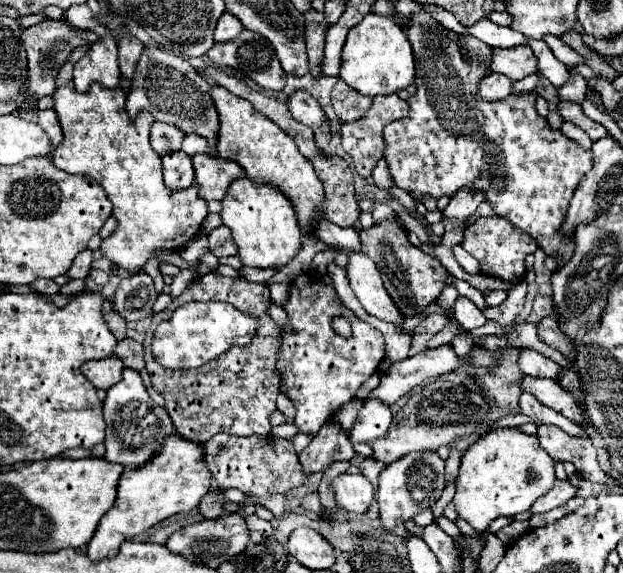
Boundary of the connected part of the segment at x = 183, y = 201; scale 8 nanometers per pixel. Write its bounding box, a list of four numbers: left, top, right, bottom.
[53,84,207,272]

